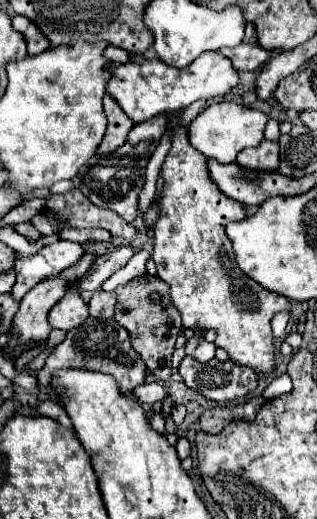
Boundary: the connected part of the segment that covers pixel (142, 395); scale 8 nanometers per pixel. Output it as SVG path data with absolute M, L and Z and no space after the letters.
M143 383L143 385L139 385L139 387L133 391L133 395L135 395L143 405L153 405L153 403L157 403L157 401L163 401L163 399L169 395L169 391L167 391L167 387L161 385L161 383Z

